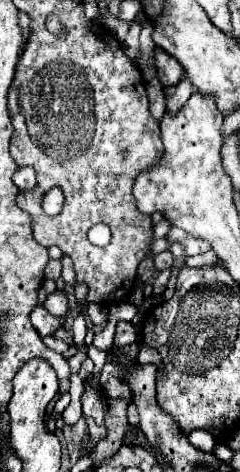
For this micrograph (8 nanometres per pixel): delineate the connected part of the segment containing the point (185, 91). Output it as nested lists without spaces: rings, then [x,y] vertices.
[[[183,76],[183,78],[179,80],[179,84],[175,84],[175,86],[171,86],[171,88],[165,88],[167,110],[169,110],[171,114],[175,114],[175,112],[189,100],[191,92],[193,92],[193,86],[191,86],[191,82],[187,80],[187,76]]]

